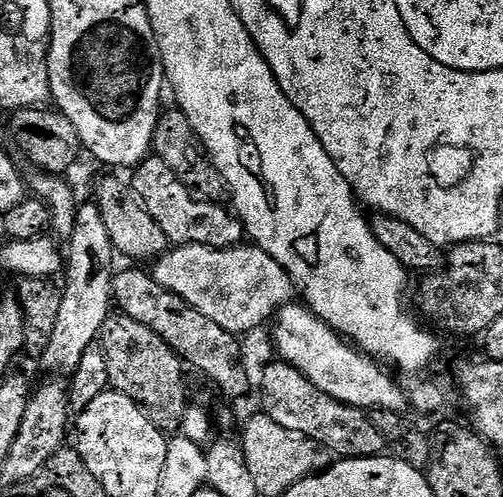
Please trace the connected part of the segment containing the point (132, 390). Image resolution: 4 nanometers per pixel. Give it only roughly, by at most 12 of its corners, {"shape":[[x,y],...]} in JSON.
{"shape":[[110,313],[110,387],[180,431],[186,367],[147,324]]}

